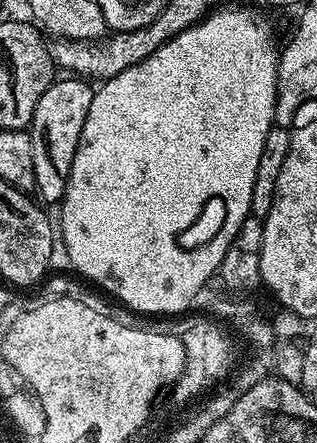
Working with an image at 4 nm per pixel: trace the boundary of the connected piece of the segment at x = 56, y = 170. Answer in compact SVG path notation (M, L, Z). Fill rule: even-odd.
M54 79L53 84L43 94L43 98L39 98L31 125L37 183L35 192L46 205L53 204L53 206L60 205L65 197L71 162L75 156L79 138L83 134L83 122L87 122L87 110L91 110L91 98L95 91L94 85L84 79L65 79L69 80Z

